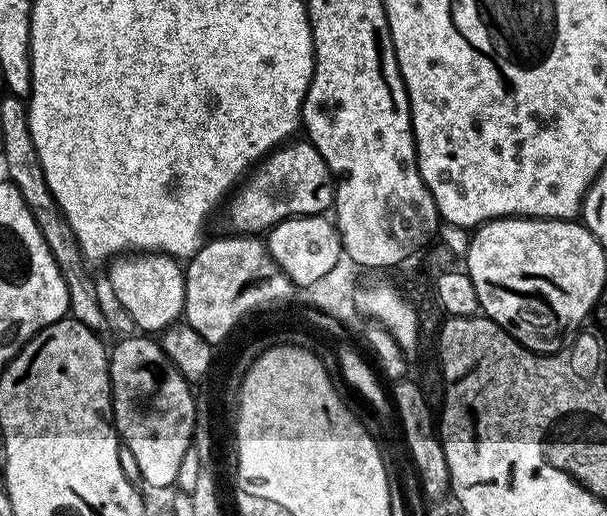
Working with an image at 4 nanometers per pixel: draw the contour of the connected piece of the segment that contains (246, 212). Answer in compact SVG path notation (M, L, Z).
M289 141L272 154L265 155L227 200L228 223L233 232L245 235L264 233L283 219L293 219L295 215L323 215L335 204L334 176L322 153L318 153L313 143L296 142Z

